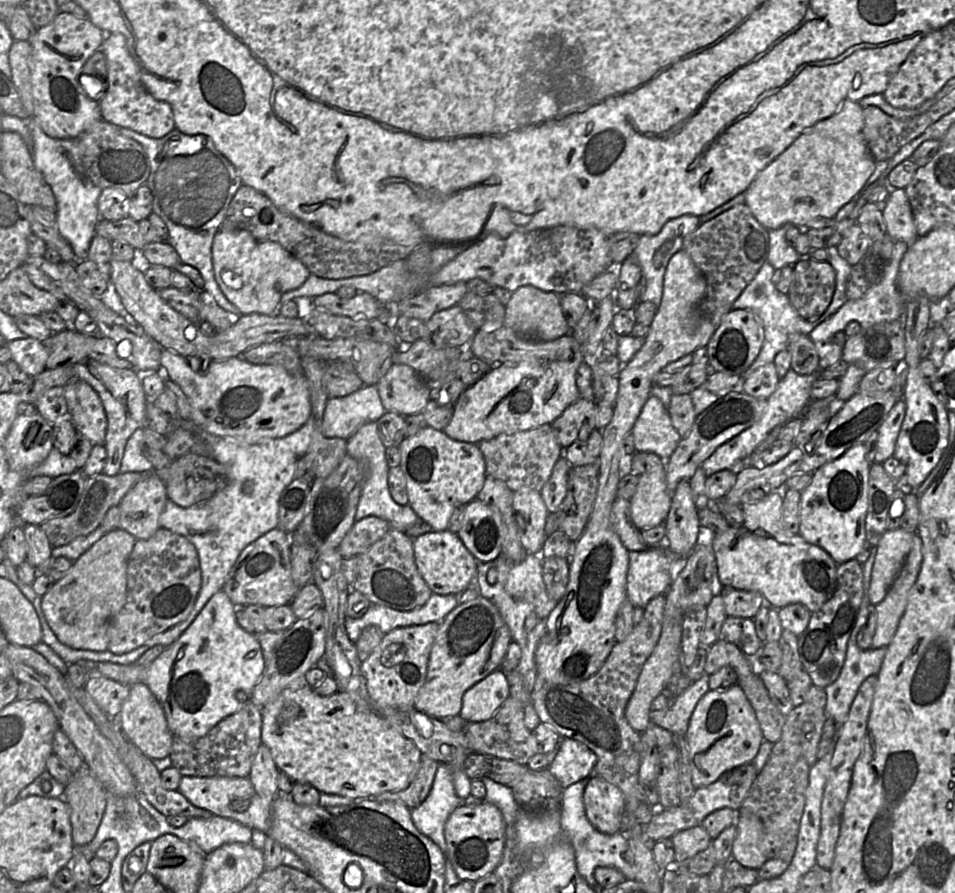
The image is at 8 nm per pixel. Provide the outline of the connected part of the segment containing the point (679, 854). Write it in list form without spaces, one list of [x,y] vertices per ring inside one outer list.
[[[701,826],[682,830],[671,838],[674,846],[675,863],[678,865],[698,853],[710,848],[713,839]]]

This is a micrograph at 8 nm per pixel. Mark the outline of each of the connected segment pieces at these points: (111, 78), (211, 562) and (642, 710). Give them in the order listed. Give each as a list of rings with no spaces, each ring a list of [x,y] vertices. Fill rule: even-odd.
[[[120,32],[105,33],[102,51],[107,59],[108,82],[104,96],[99,101],[101,118],[151,138],[162,138],[175,129],[170,104],[155,99],[144,86],[139,67],[130,53],[127,38]]]
[[[147,400],[146,419],[147,426],[166,437],[177,427],[194,431],[208,446],[209,455],[207,457],[227,467],[226,479],[220,481],[220,488],[208,501],[189,508],[182,508],[168,499],[159,519],[160,528],[184,536],[195,546],[200,562],[201,588],[187,618],[164,633],[154,636],[144,645],[125,654],[114,654],[108,650],[103,652],[79,650],[68,647],[58,640],[43,614],[42,597],[36,594],[32,586],[20,581],[17,575],[17,567],[8,561],[5,556],[3,565],[8,573],[7,578],[19,588],[35,608],[41,624],[42,642],[48,645],[67,664],[93,661],[132,665],[149,649],[157,645],[166,648],[172,645],[193,623],[212,596],[223,590],[225,581],[243,549],[265,533],[278,527],[281,493],[296,478],[298,460],[306,454],[315,429],[315,420],[311,415],[299,429],[284,437],[264,438],[254,444],[241,444],[199,429],[194,426],[191,420],[185,421],[180,416],[172,417],[156,407],[153,400]],[[248,481],[253,483],[253,490],[249,495],[246,495],[243,493],[242,487]]]
[[[712,543],[696,545],[689,554],[685,566],[665,593],[664,615],[659,641],[644,663],[636,687],[625,708],[625,718],[636,732],[643,733],[652,724],[650,721],[651,703],[659,694],[667,690],[669,681],[676,674],[676,662],[680,659],[685,613],[692,607],[707,607],[713,597],[711,584],[715,565],[716,559]]]

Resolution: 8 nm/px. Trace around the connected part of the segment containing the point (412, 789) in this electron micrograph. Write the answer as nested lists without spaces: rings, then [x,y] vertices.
[[[422,754],[418,773],[404,790],[384,792],[374,798],[377,802],[401,803],[410,809],[418,807],[431,791],[439,763]]]

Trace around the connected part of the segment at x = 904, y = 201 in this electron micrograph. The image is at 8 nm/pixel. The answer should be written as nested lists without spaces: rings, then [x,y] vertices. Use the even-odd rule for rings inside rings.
[[[890,189],[885,201],[883,217],[887,235],[894,241],[903,241],[908,246],[912,245],[919,236],[905,189]]]

